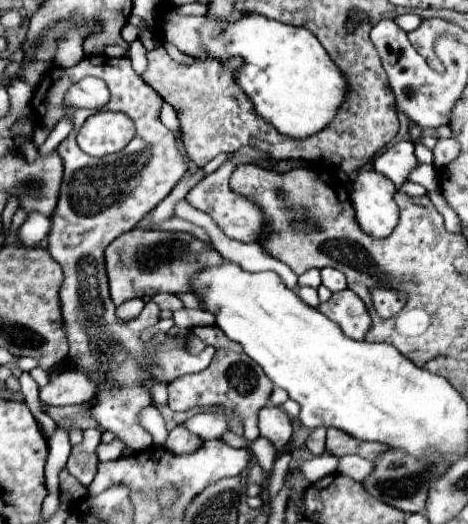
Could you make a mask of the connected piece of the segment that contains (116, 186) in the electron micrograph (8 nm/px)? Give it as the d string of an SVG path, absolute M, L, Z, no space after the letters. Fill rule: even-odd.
M93 55L85 57L81 63L69 69L51 67L35 87L31 105L49 131L63 117L63 113L71 115L73 119L73 131L57 149L65 165L65 175L57 207L51 215L53 229L47 237L49 253L61 263L65 273L61 289L61 309L69 339L69 361L79 369L91 369L91 373L95 373L95 379L99 381L99 393L91 409L93 419L105 431L111 431L121 441L125 441L127 447L139 451L151 445L151 435L137 421L139 411L151 403L151 395L143 381L139 361L145 355L151 355L151 373L157 375L161 381L169 383L179 375L199 373L207 369L217 349L205 347L199 355L189 355L183 349L181 341L169 339L165 333L159 333L149 343L141 341L139 333L159 321L159 307L157 303L149 301L145 305L143 315L133 321L121 321L115 315L115 303L109 297L109 281L105 271L105 249L115 237L133 229L151 209L155 209L171 193L171 189L187 171L185 155L177 149L177 137L159 119L159 95L133 71L131 61L127 57L107 59L105 55ZM87 75L95 75L107 83L111 91L111 101L105 109L127 113L137 127L137 135L121 153L101 159L83 153L75 141L77 131L81 129L83 121L93 115L93 111L69 109L69 113L65 113L67 109L61 105L63 93L67 93L73 83Z

